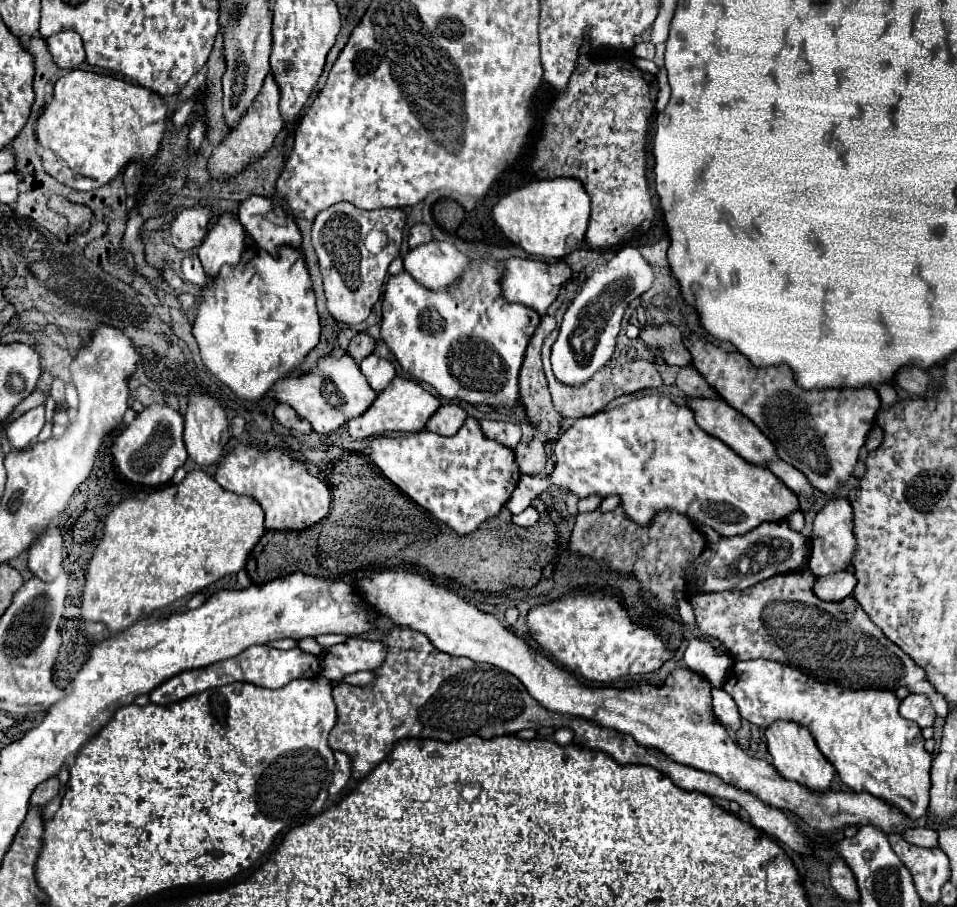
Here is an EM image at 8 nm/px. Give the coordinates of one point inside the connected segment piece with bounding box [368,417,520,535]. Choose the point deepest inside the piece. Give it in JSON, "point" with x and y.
{"point":[464,479]}

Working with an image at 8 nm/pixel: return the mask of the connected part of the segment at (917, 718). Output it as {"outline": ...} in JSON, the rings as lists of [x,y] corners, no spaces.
{"outline":[[[912,693],[900,703],[900,715],[918,723],[922,729],[932,727],[934,719],[936,719],[930,699],[926,695],[912,695]]]}

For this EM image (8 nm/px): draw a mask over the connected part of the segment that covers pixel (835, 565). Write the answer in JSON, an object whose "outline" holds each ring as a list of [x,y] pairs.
{"outline":[[[834,497],[830,499],[814,519],[814,531],[812,531],[812,555],[808,561],[810,571],[820,577],[820,575],[830,575],[836,571],[844,571],[850,565],[852,553],[856,553],[856,539],[852,533],[852,507],[844,497]]]}

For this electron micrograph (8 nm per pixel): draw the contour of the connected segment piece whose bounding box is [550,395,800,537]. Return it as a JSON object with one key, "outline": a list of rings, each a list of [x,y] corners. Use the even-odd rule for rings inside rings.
{"outline":[[[662,395],[640,397],[622,407],[600,411],[594,417],[576,419],[574,425],[556,441],[554,455],[556,467],[550,473],[550,481],[554,485],[572,491],[580,499],[592,493],[602,497],[618,493],[626,515],[638,525],[648,525],[658,511],[674,509],[712,527],[722,537],[732,537],[744,535],[766,521],[782,521],[800,509],[798,497],[774,473],[766,467],[744,461],[720,439],[702,431],[696,425],[692,411],[678,407],[670,397]]]}

